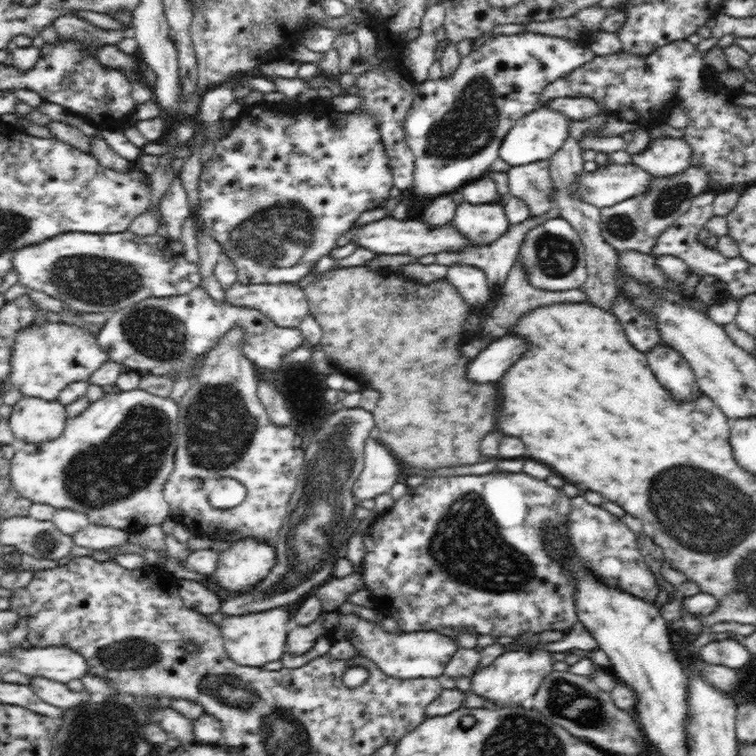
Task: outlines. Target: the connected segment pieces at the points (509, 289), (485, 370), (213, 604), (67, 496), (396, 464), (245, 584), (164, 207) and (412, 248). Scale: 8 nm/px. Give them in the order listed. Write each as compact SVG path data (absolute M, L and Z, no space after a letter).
M518 259L514 261L506 282L501 286L500 292L497 295L495 306L490 314L485 315L486 320L481 330L477 333L478 336L480 334L492 334L492 336L498 338L498 336L506 334L508 328L516 326L520 316L524 316L526 312L530 312L530 310L534 310L538 306L548 306L548 304L556 304L556 302L584 302L584 300L587 300L587 294L583 291L582 287L567 291L545 291L532 286L532 283L528 282L528 277L526 277L524 265Z
M506 334L498 338L496 342L488 344L488 348L482 350L468 366L468 378L472 382L494 382L504 376L504 372L522 358L526 352L528 342L522 336Z
M180 579L177 584L178 593L186 607L208 616L221 613L220 599L210 585L188 579Z
M139 389L97 397L82 414L67 418L65 430L58 438L40 444L23 442L10 460L9 482L16 492L33 503L84 513L90 523L122 530L134 524L160 526L170 516L163 486L174 468L178 408L178 401L170 397L148 394Z
M368 437L365 443L366 465L351 488L358 501L390 493L392 486L407 475L402 463L380 441Z
M248 537L232 542L228 548L219 552L214 574L218 578L220 588L222 587L227 592L246 594L246 592L252 592L253 586L262 581L276 563L277 556L273 544Z
M177 177L159 200L159 210L167 231L173 239L180 239L182 223L191 216L186 191L182 187L181 180Z
M388 215L380 220L358 226L349 233L349 236L352 241L357 242L358 247L368 248L375 254L409 254L416 259L426 256L426 254L458 252L458 250L475 245L466 235L460 233L452 222L430 227L420 217L398 220L392 215Z

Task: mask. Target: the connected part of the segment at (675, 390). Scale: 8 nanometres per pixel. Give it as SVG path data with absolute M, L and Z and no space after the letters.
M660 344L646 354L648 364L660 384L680 400L693 401L701 394L693 368L676 350Z

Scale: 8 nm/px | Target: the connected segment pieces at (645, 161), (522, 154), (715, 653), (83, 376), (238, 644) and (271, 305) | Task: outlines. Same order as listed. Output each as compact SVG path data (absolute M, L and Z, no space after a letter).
M661 137L651 139L640 153L631 156L636 166L650 172L654 177L669 177L690 166L692 149L684 137Z
M538 106L537 110L526 114L518 119L508 134L504 137L499 148L499 158L508 163L509 166L522 166L539 160L549 160L549 158L560 150L566 138L568 138L568 126L571 118L565 116L552 107Z
M736 639L711 641L696 650L696 655L704 662L710 664L729 666L730 668L742 668L748 664L751 652Z
M32 324L16 333L12 346L8 382L22 395L56 401L60 392L72 384L90 379L100 365L109 360L108 354L98 345L97 336L76 324Z
M285 607L236 616L222 614L220 629L226 654L234 663L244 666L263 667L266 662L281 660L285 653L290 622L291 617Z
M236 282L224 289L224 300L232 306L258 310L280 328L299 328L309 314L304 289L297 283L251 285Z

